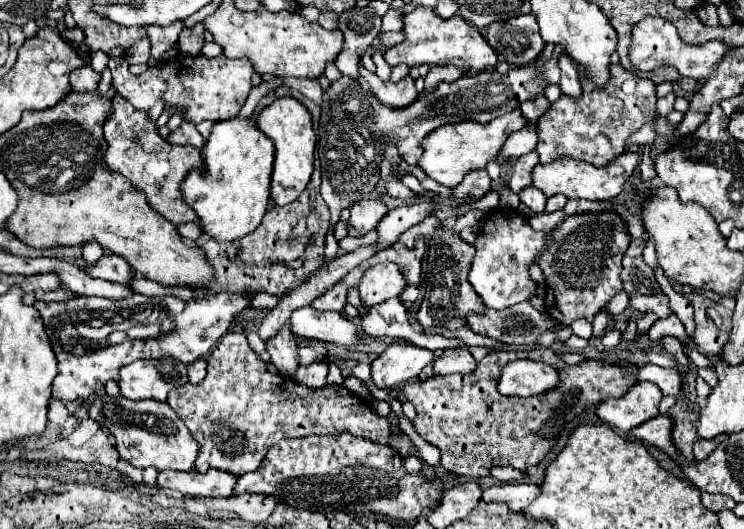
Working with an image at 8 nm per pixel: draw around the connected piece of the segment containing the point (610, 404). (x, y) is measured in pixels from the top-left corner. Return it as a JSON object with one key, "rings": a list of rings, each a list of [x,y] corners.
{"rings":[[[644,381],[642,385],[634,385],[626,395],[618,399],[606,399],[598,407],[598,419],[618,427],[628,433],[636,425],[658,415],[658,405],[662,399],[662,391],[658,385]]]}

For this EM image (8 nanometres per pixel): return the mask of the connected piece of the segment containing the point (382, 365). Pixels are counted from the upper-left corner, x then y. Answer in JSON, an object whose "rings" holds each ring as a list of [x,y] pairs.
{"rings":[[[394,343],[370,365],[372,381],[380,389],[396,387],[418,377],[418,373],[434,359],[434,353],[412,343]]]}

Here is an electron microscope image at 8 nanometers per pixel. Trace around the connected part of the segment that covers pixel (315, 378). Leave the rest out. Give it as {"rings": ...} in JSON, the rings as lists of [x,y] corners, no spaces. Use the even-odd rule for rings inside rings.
{"rings":[[[316,361],[312,365],[300,365],[294,373],[294,381],[310,387],[310,389],[320,389],[326,385],[326,377],[328,377],[328,363],[324,361]]]}

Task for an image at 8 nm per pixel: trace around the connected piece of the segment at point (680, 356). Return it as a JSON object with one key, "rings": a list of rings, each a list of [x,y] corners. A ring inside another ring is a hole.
{"rings":[[[662,337],[660,343],[662,343],[662,347],[678,361],[678,365],[680,365],[678,371],[680,371],[682,375],[686,375],[686,371],[688,371],[688,357],[686,357],[686,353],[684,353],[682,343],[680,343],[676,337]]]}

